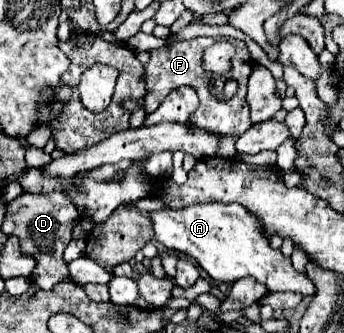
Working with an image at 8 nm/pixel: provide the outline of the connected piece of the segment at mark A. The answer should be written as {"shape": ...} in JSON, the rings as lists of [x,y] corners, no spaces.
{"shape":[[[199,204],[181,210],[159,210],[151,212],[151,222],[155,238],[169,250],[179,250],[193,256],[199,266],[217,282],[235,282],[241,278],[255,278],[269,292],[295,292],[301,296],[313,296],[315,286],[307,274],[297,272],[291,260],[281,254],[281,250],[271,248],[267,234],[263,234],[263,224],[255,214],[249,214],[241,204]]]}

